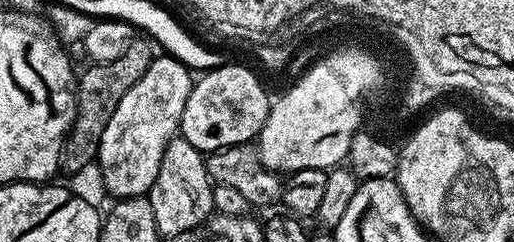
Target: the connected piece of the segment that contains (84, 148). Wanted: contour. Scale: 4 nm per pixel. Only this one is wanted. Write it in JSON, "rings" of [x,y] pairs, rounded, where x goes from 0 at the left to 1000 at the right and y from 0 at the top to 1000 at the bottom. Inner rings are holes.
{"rings":[[[265,161],[228,227],[228,244],[179,264],[179,285],[156,298],[150,318],[150,380],[146,393],[146,500],[126,587],[126,698],[132,719],[156,707],[167,678],[183,669],[193,640],[196,558],[204,558],[204,508],[228,459],[228,426],[235,426],[235,393],[282,310],[290,260],[298,248],[296,174],[286,161]]]}

